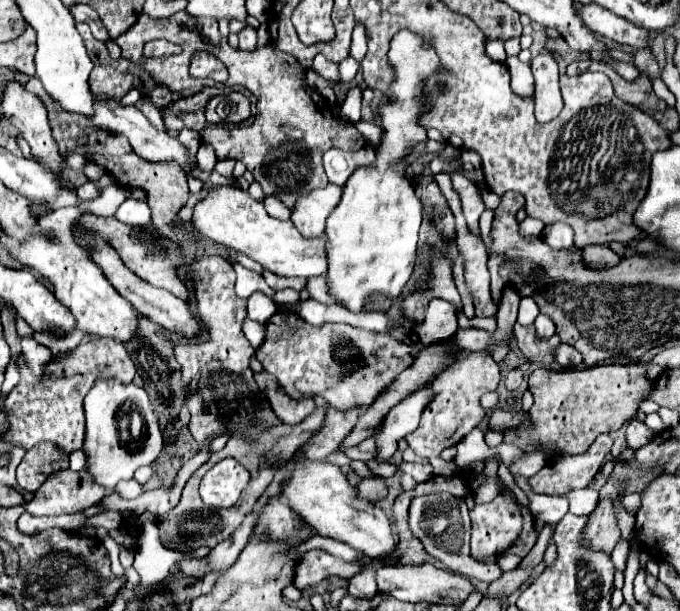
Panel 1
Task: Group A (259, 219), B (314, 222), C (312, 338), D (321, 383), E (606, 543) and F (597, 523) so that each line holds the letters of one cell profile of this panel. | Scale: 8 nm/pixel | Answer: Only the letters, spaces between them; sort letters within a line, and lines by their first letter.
A
B
C D
E F

